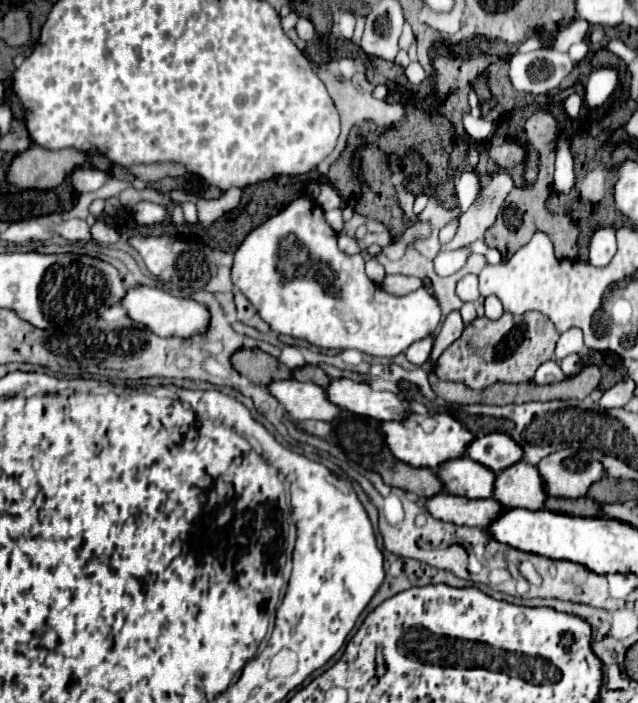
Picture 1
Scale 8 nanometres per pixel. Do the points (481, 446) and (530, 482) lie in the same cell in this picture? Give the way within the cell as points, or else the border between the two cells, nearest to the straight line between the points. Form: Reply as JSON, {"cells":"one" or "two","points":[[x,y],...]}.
{"cells":"two","points":[[497,474],[523,460]]}

